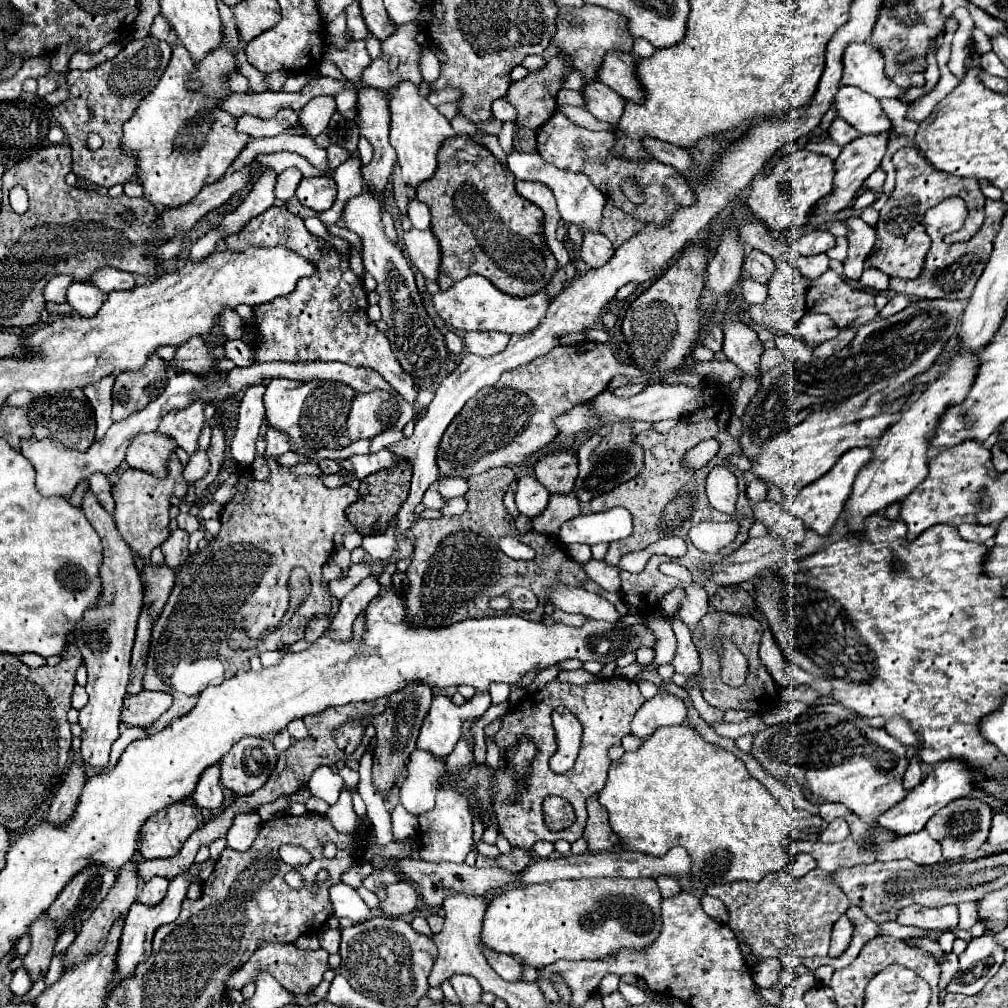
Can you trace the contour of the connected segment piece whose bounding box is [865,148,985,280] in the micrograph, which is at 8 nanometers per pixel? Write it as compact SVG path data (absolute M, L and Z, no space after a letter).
M901 148L893 156L893 164L897 168L897 184L895 184L893 194L889 196L889 200L885 202L885 206L879 212L879 220L875 224L877 242L875 242L869 258L865 260L865 268L877 268L891 278L915 280L915 278L919 278L919 274L923 270L925 254L931 248L931 238L927 236L925 224L923 224L923 216L925 216L927 208L931 208L931 206L935 206L935 204L939 204L951 196L965 198L965 202L969 206L969 222L965 222L965 226L959 232L949 234L947 244L967 242L975 236L975 232L981 228L981 224L985 220L985 212L983 212L985 196L981 194L979 182L975 178L971 178L967 182L965 178L935 170L917 152L917 148Z

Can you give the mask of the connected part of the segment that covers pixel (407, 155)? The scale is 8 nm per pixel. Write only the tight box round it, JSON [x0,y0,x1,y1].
[389,82,455,186]

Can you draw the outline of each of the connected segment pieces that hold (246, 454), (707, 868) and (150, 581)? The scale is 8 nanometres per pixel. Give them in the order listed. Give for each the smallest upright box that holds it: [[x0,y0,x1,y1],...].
[[231,384,265,466],[599,724,821,886],[143,564,175,618]]

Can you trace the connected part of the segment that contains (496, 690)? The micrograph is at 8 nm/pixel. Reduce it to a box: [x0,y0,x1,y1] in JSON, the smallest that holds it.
[489,684,511,704]

